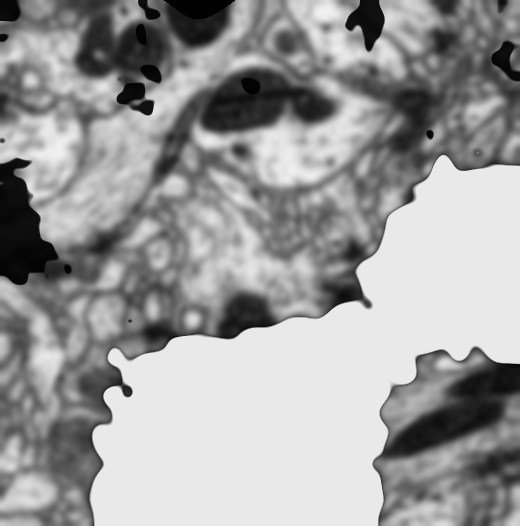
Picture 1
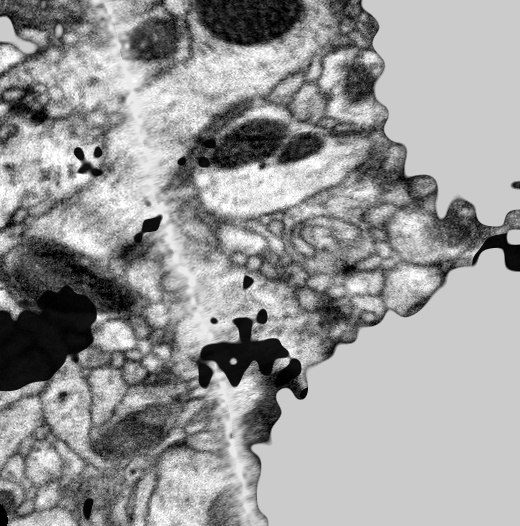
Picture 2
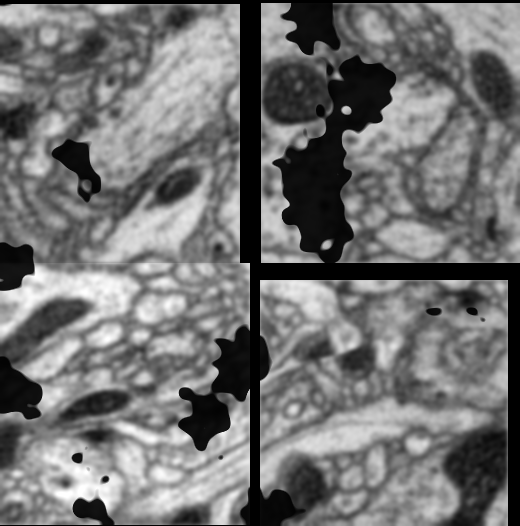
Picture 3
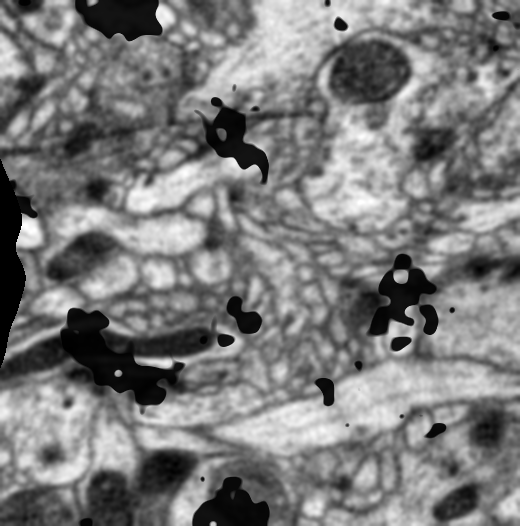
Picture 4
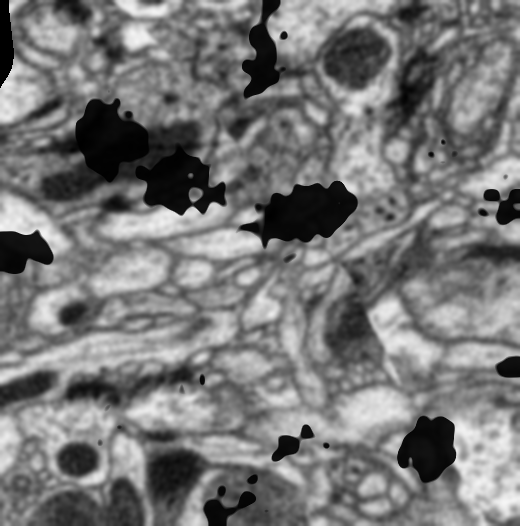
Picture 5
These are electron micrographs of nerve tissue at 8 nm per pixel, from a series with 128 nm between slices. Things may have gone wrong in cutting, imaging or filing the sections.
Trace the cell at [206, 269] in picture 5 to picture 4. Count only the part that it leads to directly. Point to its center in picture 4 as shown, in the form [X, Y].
[158, 274]

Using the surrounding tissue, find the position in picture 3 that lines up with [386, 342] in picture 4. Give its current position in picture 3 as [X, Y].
[376, 382]

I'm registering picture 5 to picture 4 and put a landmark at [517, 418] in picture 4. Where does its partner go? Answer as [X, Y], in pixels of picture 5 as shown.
[502, 396]

